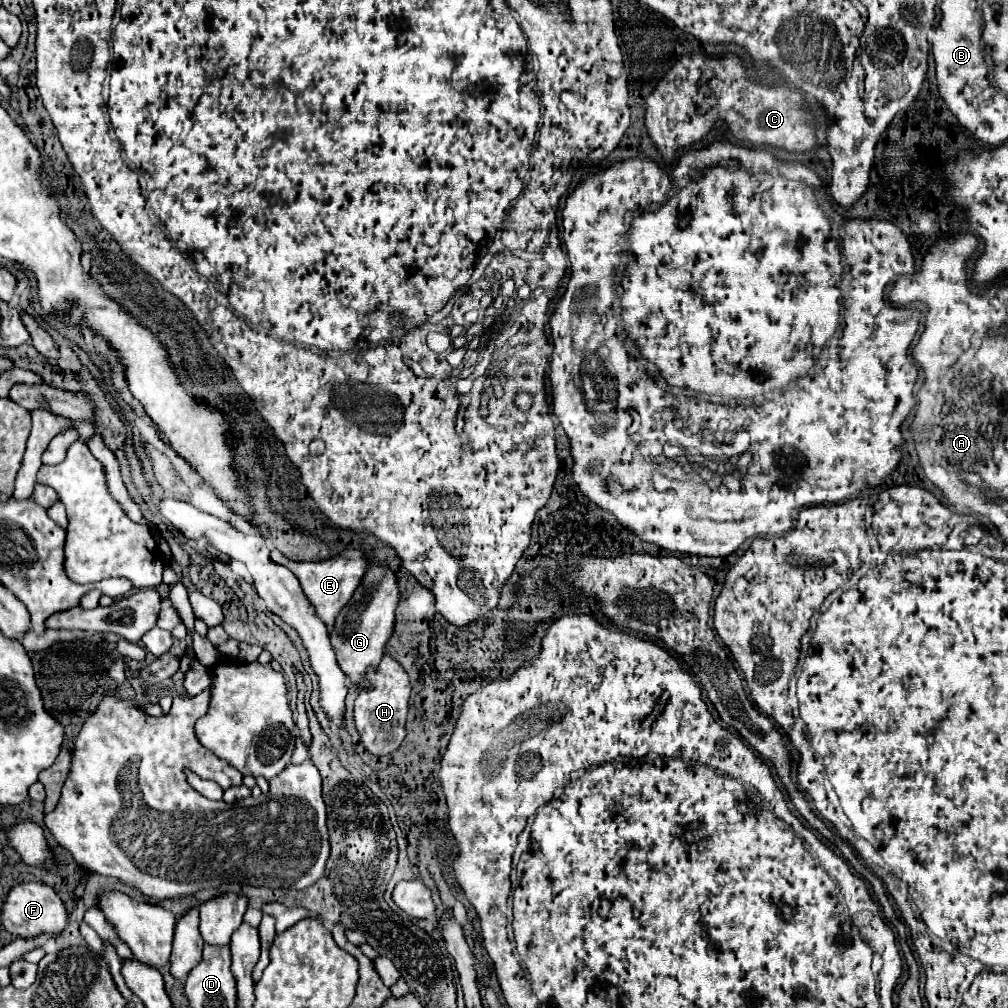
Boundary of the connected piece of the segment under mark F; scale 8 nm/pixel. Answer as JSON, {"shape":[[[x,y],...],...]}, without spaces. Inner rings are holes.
{"shape":[[[20,883],[10,889],[6,905],[2,909],[2,925],[8,933],[16,937],[34,937],[44,931],[50,933],[62,933],[68,921],[68,911],[58,897],[58,893],[44,883]]]}

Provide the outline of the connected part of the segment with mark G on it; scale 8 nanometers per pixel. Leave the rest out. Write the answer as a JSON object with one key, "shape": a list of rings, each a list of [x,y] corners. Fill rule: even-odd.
{"shape":[[[370,567],[348,605],[336,617],[334,631],[330,633],[330,643],[336,651],[340,669],[350,677],[352,683],[362,685],[366,669],[376,667],[380,663],[380,657],[386,649],[386,641],[394,627],[394,611],[398,605],[398,597],[400,593],[396,585],[396,573],[388,567]]]}

